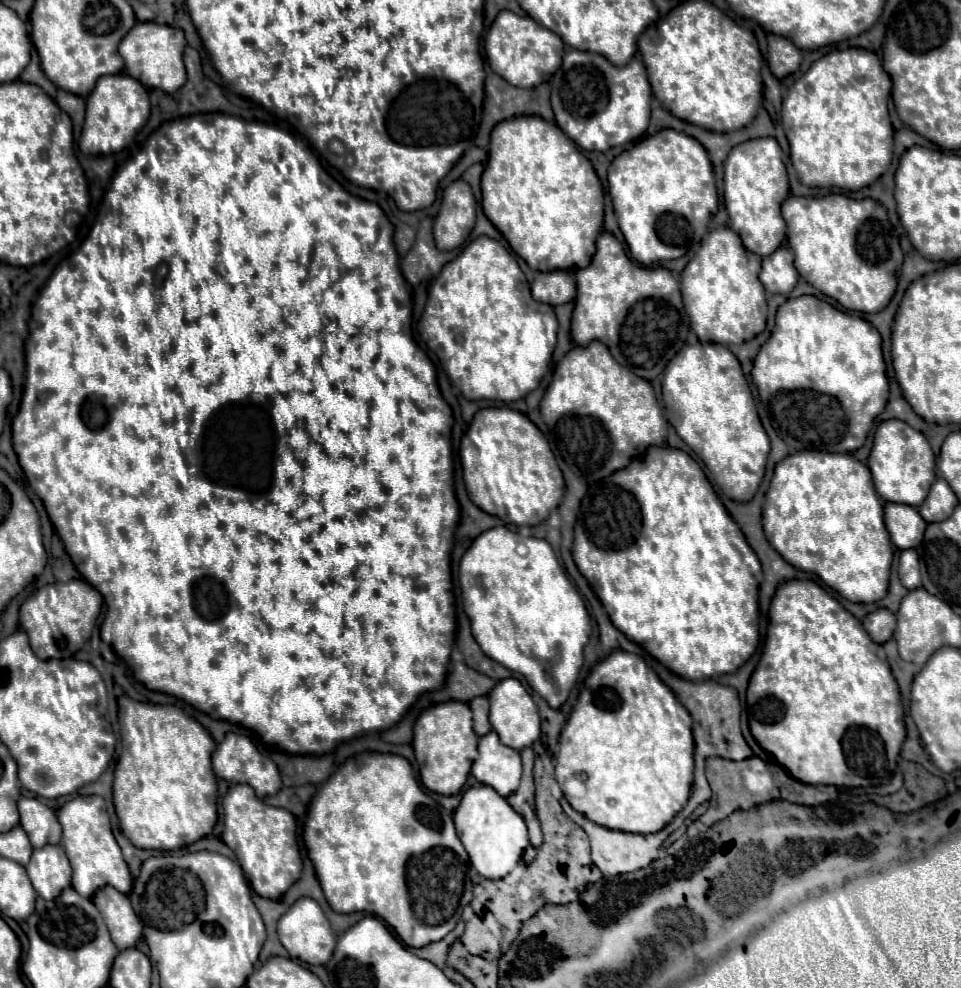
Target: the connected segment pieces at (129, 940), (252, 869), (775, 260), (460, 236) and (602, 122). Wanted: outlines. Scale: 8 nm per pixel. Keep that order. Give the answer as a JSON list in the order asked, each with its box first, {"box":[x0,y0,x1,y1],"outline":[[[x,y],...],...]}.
[{"box":[92,887,142,951],"outline":[[[104,887],[94,895],[92,901],[104,915],[110,937],[120,951],[134,947],[142,939],[142,923],[126,895],[122,895],[114,887]]]},{"box":[222,785,302,899],"outline":[[[232,785],[222,801],[224,807],[224,843],[236,853],[236,859],[244,871],[244,877],[248,879],[250,887],[266,899],[280,899],[292,883],[300,879],[302,873],[302,857],[300,857],[300,845],[296,835],[296,819],[292,813],[280,807],[270,807],[264,801],[260,801],[252,787],[248,785]]]},{"box":[760,247,798,293],"outline":[[[788,247],[776,249],[772,255],[762,259],[760,281],[770,293],[790,293],[798,281],[798,271],[794,269],[794,255]]]},{"box":[434,179,476,251],"outline":[[[464,179],[454,181],[442,197],[440,213],[434,221],[434,239],[442,251],[460,247],[476,221],[476,199]]]},{"box":[550,49,652,151],"outline":[[[572,49],[564,55],[564,63],[550,83],[552,83],[550,99],[552,99],[556,123],[584,151],[608,151],[616,145],[624,145],[638,139],[648,129],[652,89],[646,77],[646,67],[640,57],[634,57],[624,67],[616,67],[608,63],[608,59],[604,59],[602,55],[592,55],[588,51]]]}]

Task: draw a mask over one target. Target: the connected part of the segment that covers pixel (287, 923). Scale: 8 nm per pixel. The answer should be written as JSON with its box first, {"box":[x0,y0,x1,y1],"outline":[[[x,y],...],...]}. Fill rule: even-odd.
{"box":[278,897,336,965],"outline":[[[302,897],[298,899],[288,913],[284,913],[278,921],[278,937],[280,943],[286,947],[286,951],[290,953],[290,957],[300,959],[308,965],[326,965],[328,959],[332,957],[332,951],[336,947],[336,935],[330,929],[330,923],[326,919],[326,915],[322,913],[320,905],[314,899]]]}

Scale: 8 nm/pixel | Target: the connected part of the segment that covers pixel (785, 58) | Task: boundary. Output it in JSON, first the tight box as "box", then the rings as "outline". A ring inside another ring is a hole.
{"box":[768,35,802,79],"outline":[[[768,35],[768,67],[774,73],[774,77],[784,79],[786,75],[792,75],[798,71],[802,61],[800,49],[780,35]]]}

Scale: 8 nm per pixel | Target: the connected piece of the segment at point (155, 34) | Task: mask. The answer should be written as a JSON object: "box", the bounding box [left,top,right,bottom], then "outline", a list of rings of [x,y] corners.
{"box":[118,23,186,93],"outline":[[[136,23],[132,31],[122,39],[118,51],[124,59],[124,71],[134,79],[140,79],[150,89],[162,89],[166,93],[178,91],[186,83],[186,69],[182,53],[186,47],[184,31],[158,23]]]}

